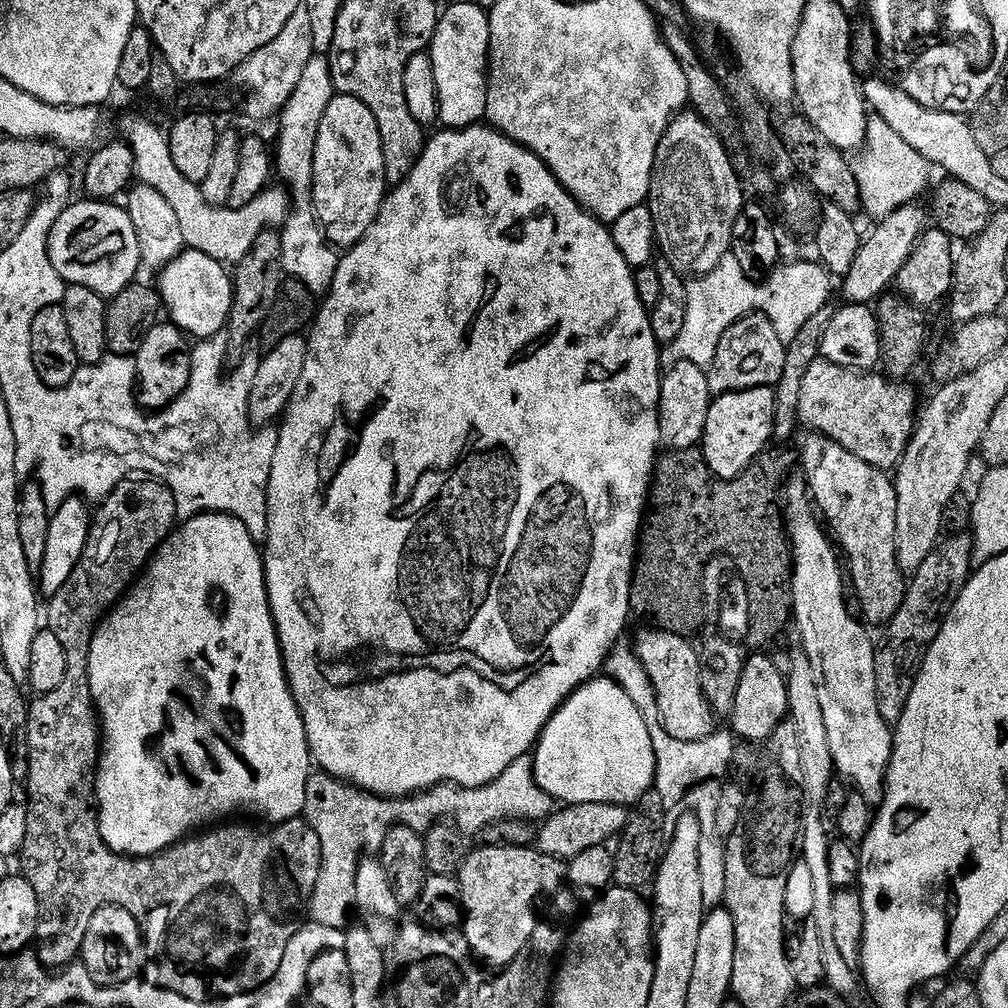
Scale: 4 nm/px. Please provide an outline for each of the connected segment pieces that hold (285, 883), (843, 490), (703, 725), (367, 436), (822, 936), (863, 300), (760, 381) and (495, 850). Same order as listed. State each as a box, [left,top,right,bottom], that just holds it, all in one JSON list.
[[18,478,322,1003],[798,434,906,626],[634,631,718,742],[262,126,662,798],[802,807,858,997],[842,203,928,305],[706,312,786,397],[458,846,566,970]]

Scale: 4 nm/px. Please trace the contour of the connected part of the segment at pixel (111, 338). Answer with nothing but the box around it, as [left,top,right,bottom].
[106,282,192,412]

